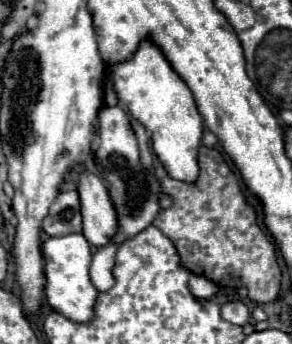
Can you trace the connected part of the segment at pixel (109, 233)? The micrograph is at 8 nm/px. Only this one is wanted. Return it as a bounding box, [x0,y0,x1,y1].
[77,173,119,247]

